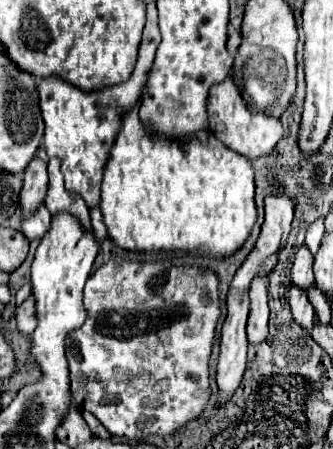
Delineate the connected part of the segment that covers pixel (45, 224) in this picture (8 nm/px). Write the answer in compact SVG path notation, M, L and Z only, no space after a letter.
M39 207L39 211L33 217L23 221L21 231L29 241L39 241L49 227L51 227L51 213L47 211L47 207Z

